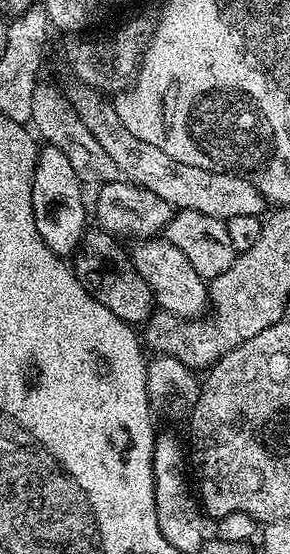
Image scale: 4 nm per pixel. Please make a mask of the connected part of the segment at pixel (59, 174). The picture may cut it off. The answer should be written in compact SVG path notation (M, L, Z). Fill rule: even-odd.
M44 144L36 154L36 169L32 179L32 209L38 234L54 254L68 258L79 248L90 224L90 212L84 209L84 188L80 175L70 166L66 154L58 146Z

